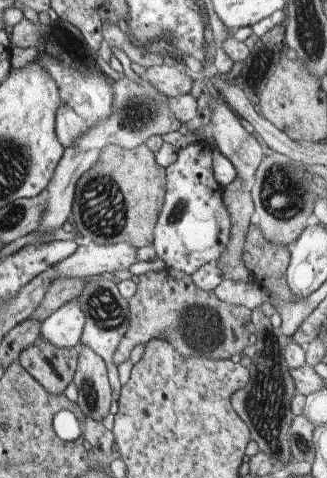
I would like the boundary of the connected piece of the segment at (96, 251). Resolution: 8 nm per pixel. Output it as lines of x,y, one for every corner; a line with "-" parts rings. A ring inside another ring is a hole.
87,241
85,246
79,246
78,250
63,261
51,266
59,277
76,277
89,280
96,276
110,278
112,282
119,283
109,272
118,269
129,269
134,263
139,263
136,258
137,249
131,244
118,243
117,245
99,245

